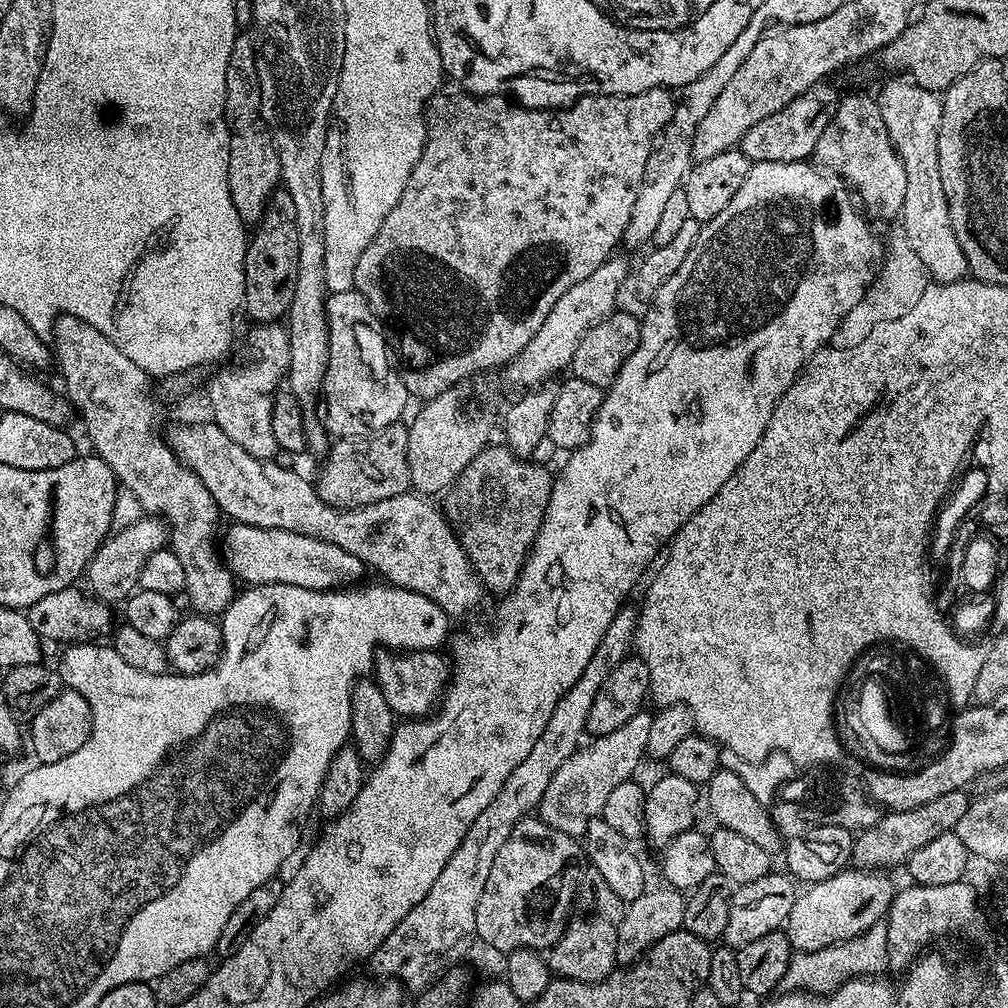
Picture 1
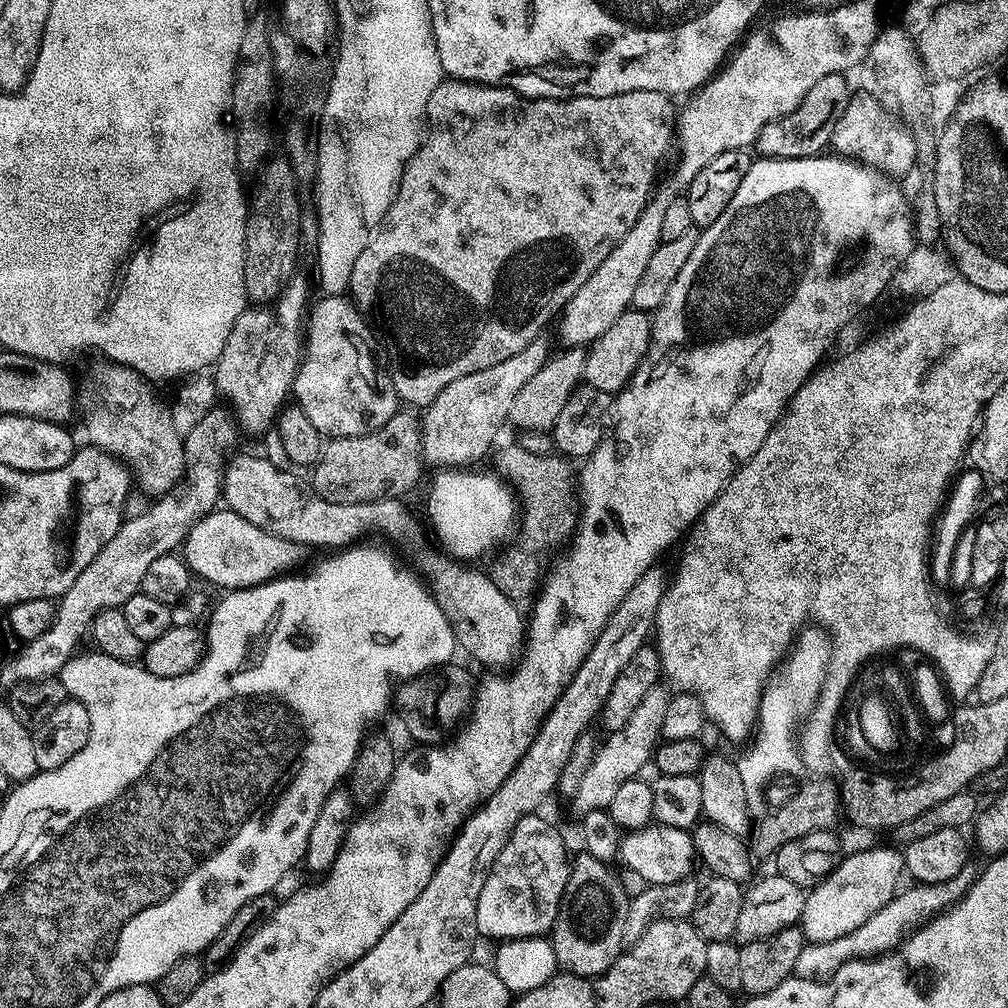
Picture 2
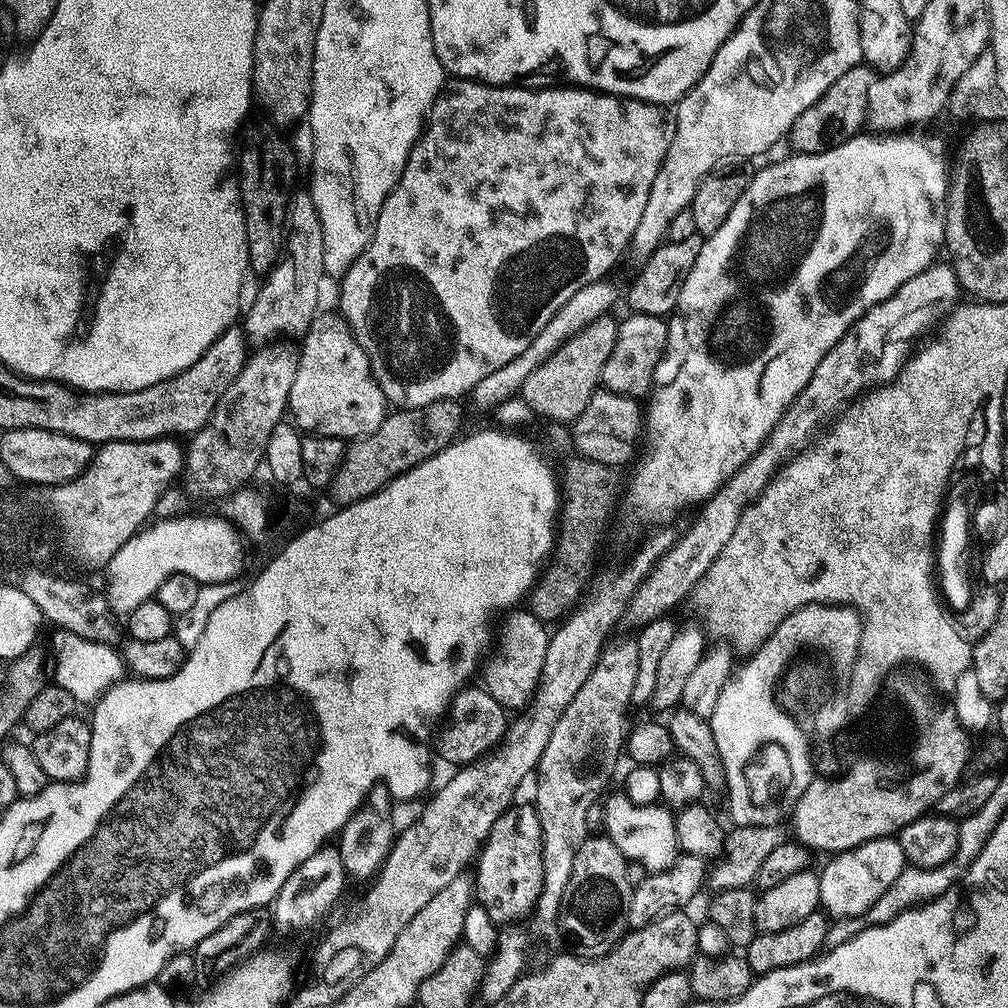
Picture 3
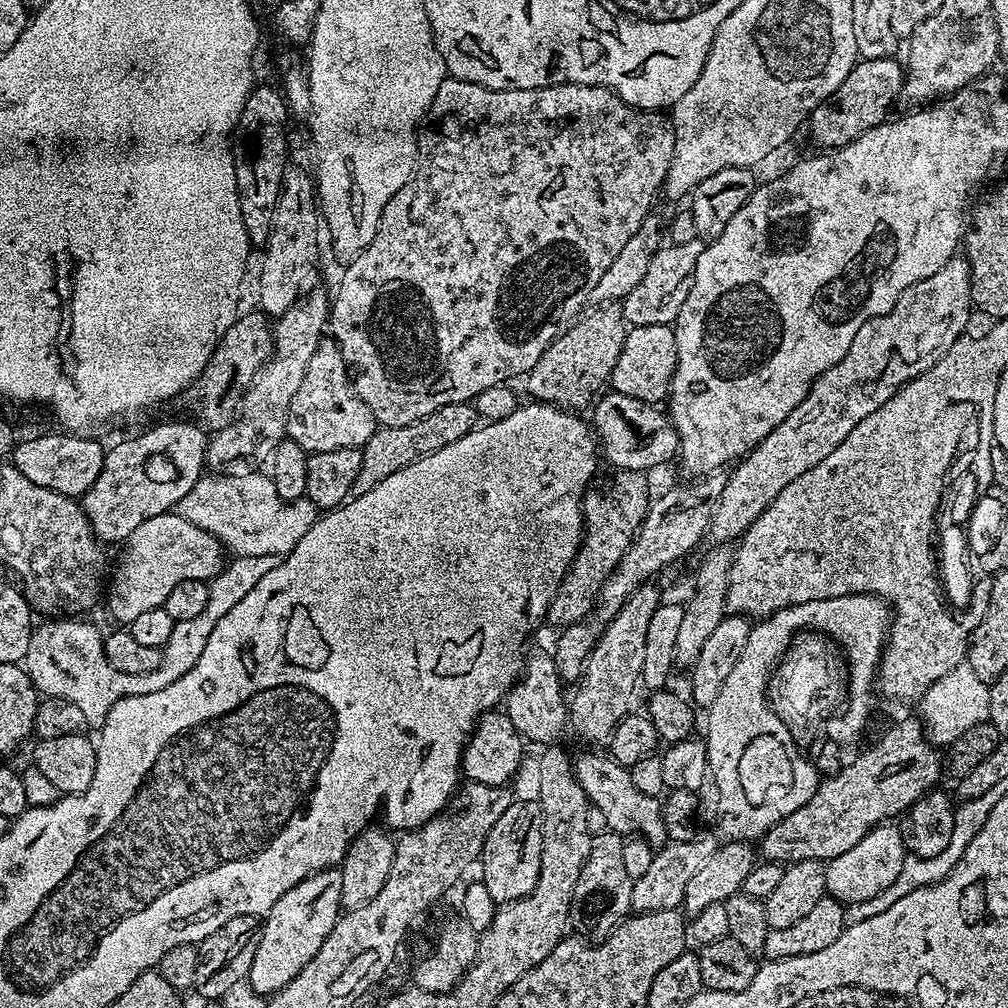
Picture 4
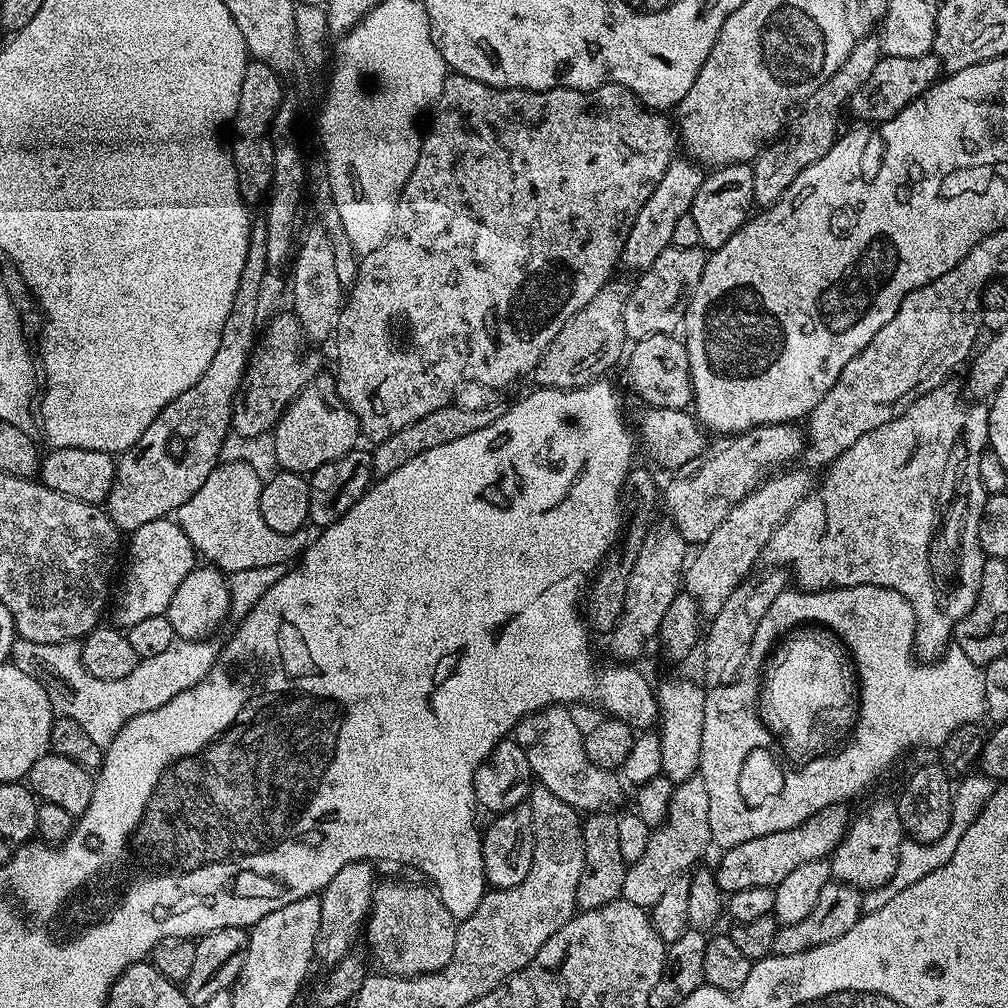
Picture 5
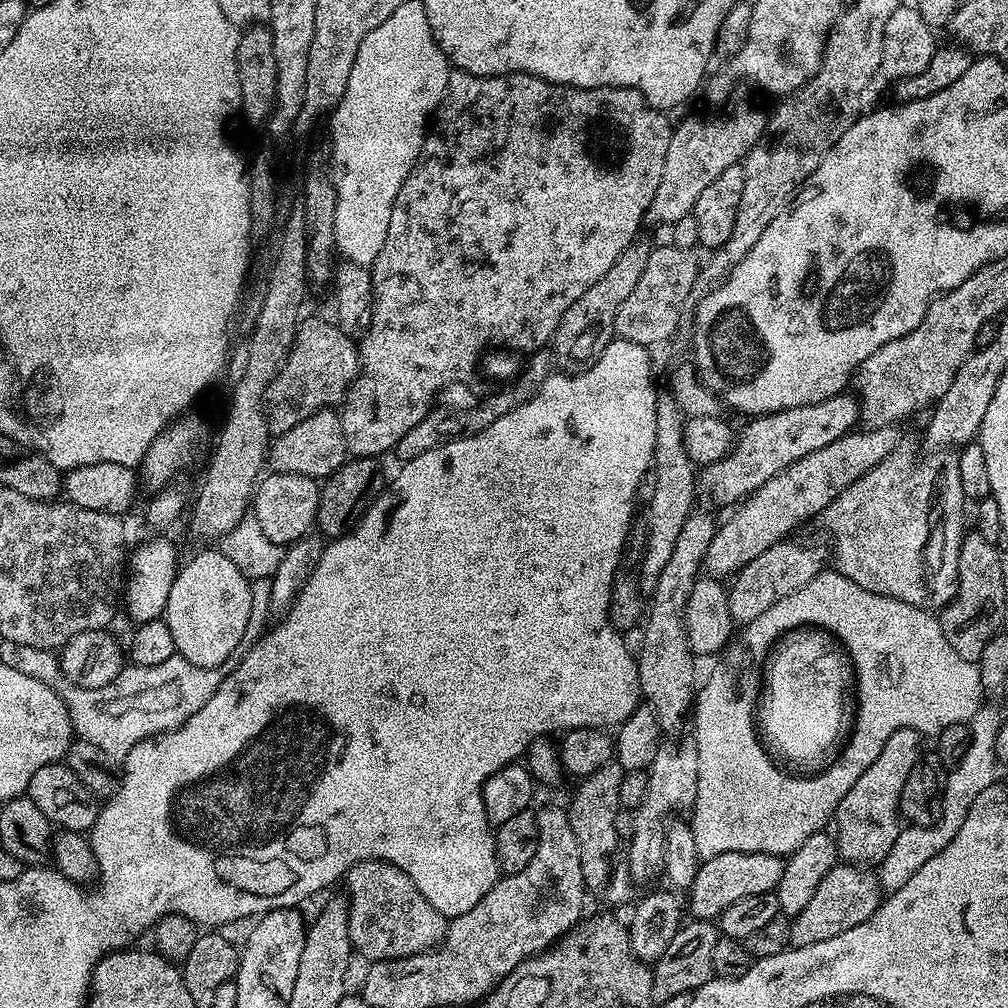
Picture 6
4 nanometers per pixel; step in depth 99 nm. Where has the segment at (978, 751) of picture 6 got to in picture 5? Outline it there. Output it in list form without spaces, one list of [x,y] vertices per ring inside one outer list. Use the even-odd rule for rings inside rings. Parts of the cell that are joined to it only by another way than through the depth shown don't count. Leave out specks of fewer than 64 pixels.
[[[983,774],[972,775],[965,775],[961,779],[965,780],[961,784],[959,781],[955,785],[952,793],[952,817],[946,834],[942,834],[942,838],[938,838],[938,842],[929,844],[905,838],[898,850],[898,870],[894,870],[892,879],[894,887],[892,884],[883,884],[881,888],[867,889],[862,895],[862,910],[865,914],[882,910],[882,906],[886,906],[886,902],[890,902],[890,898],[894,898],[896,890],[906,890],[906,886],[914,886],[914,882],[918,882],[918,878],[926,878],[926,874],[934,874],[934,870],[938,870],[942,866],[946,866],[946,862],[950,862],[950,854],[954,854],[958,842],[962,842],[962,834],[966,834],[966,830],[974,822],[974,818],[978,818],[978,814],[982,814],[986,802],[996,793],[997,781],[991,780],[989,776]]]

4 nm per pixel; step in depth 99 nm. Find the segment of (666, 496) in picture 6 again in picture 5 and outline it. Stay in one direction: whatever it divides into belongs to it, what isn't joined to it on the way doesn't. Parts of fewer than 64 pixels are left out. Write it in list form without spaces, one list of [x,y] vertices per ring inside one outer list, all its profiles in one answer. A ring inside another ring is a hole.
[[[665,522],[648,532],[632,569],[628,572],[628,581],[623,581],[624,609],[615,628],[607,637],[611,659],[616,662],[636,662],[644,652],[644,643],[648,636],[655,637],[660,631],[662,614],[666,614],[670,602],[674,602],[676,593],[682,588],[682,573],[686,567],[686,541],[671,523]]]

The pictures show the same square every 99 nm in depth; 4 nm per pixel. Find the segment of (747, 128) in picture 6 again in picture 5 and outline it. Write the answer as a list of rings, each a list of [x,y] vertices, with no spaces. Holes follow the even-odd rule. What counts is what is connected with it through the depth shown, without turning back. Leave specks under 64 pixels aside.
[[[674,158],[666,166],[662,182],[654,186],[654,194],[646,198],[646,206],[638,210],[638,218],[634,218],[626,234],[626,242],[620,251],[620,264],[628,267],[632,274],[645,272],[662,250],[671,245],[675,223],[678,222],[678,218],[691,211],[694,194],[698,194],[698,186],[702,186],[706,175],[705,169],[691,158],[680,159]]]

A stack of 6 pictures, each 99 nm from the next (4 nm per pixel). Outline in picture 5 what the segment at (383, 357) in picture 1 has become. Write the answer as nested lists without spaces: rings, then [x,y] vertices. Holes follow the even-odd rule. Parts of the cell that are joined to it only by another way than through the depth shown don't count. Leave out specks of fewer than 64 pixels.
[[[317,374],[306,387],[292,399],[280,421],[271,433],[272,452],[279,467],[285,472],[310,474],[326,462],[334,462],[357,447],[362,433],[360,423],[342,402],[331,375]]]

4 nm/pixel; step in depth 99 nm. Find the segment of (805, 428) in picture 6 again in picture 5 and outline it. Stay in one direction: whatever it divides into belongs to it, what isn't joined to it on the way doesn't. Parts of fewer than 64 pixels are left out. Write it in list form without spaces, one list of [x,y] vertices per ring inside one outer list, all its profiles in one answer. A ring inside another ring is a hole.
[[[795,423],[763,424],[745,432],[721,435],[707,445],[698,458],[671,473],[672,481],[664,488],[671,523],[689,545],[699,546],[722,526],[722,518],[742,502],[769,475],[771,464],[792,460],[804,451],[806,436]]]

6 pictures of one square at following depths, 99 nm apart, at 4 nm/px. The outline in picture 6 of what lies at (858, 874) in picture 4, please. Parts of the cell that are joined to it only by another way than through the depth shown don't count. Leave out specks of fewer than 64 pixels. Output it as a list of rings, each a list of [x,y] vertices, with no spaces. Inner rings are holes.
[[[897,727],[888,733],[882,754],[862,770],[862,778],[850,786],[846,798],[838,802],[834,824],[840,829],[834,832],[836,851],[841,861],[861,866],[878,866],[890,854],[894,838],[902,827],[900,795],[906,782],[906,774],[922,759],[920,752],[921,733],[912,727]]]

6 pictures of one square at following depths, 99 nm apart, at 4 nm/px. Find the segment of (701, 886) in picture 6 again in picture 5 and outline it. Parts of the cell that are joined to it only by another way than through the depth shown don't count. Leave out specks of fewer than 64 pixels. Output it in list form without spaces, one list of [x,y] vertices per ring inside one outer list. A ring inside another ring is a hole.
[[[831,804],[790,830],[778,830],[762,838],[750,838],[750,842],[742,842],[727,849],[720,865],[714,868],[721,893],[731,894],[738,890],[748,890],[750,886],[775,888],[782,882],[782,878],[786,878],[786,874],[790,874],[790,870],[798,870],[798,866],[803,866],[806,862],[831,857],[848,834],[850,812],[846,809],[844,804]]]

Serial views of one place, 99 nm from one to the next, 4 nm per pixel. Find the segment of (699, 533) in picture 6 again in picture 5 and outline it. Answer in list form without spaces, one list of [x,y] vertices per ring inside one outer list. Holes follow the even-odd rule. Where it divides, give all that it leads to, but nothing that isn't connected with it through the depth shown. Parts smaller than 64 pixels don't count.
[[[664,680],[654,688],[656,705],[660,711],[658,717],[658,735],[662,742],[662,773],[678,785],[686,778],[697,775],[700,771],[700,755],[702,754],[703,708],[706,706],[705,689],[700,689],[692,680]]]

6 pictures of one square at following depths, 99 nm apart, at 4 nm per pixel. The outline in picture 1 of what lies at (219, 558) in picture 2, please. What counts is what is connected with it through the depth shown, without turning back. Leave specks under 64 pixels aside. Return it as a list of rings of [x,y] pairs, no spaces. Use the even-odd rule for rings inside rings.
[[[249,528],[236,530],[240,532],[223,533],[222,536],[222,559],[227,564],[237,581],[243,582],[248,586],[258,584],[289,584],[290,586],[302,586],[306,590],[315,592],[326,592],[337,590],[343,584],[352,586],[357,583],[356,580],[363,572],[366,572],[366,565],[354,554],[342,550],[342,546],[334,546],[325,540],[310,538],[306,534],[294,534],[286,530],[277,528]]]

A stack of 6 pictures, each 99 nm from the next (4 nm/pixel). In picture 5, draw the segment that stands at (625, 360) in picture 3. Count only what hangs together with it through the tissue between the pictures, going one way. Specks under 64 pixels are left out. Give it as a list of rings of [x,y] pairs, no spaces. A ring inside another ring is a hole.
[[[650,334],[650,338],[642,338],[631,345],[626,364],[627,360],[628,384],[632,387],[633,394],[641,400],[641,405],[685,410],[693,403],[690,362],[683,339],[672,334]]]

